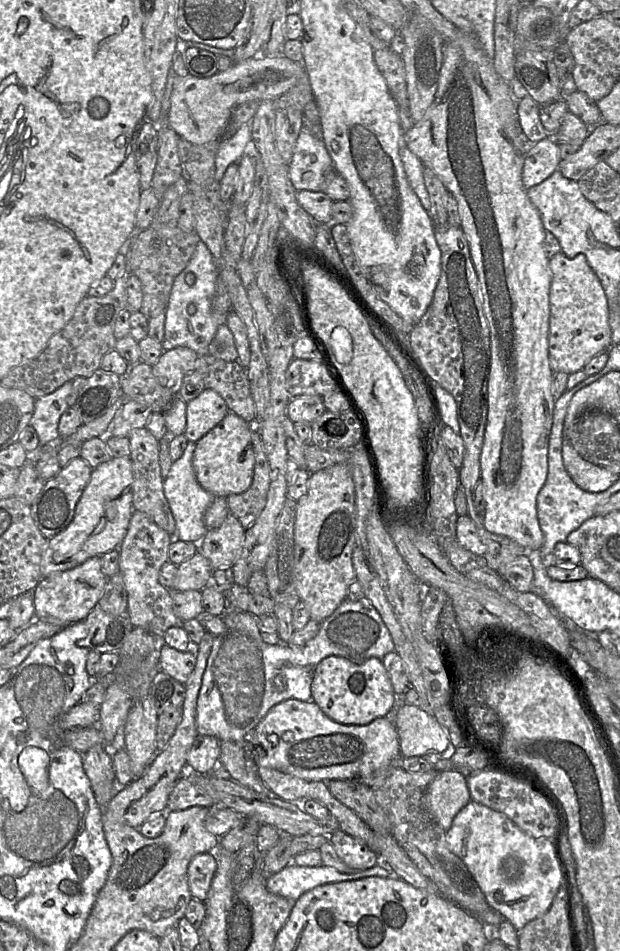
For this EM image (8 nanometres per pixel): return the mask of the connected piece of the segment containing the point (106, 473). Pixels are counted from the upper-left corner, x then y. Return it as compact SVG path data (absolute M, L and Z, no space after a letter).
M130 457L112 458L100 464L91 472L75 508L69 525L53 538L47 540L47 546L41 559L43 578L54 573L70 570L93 557L118 549L126 535L132 507L133 471Z

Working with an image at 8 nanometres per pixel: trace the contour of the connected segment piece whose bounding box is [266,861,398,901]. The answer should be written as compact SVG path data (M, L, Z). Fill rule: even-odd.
M292 861L266 880L267 889L274 894L296 901L305 892L328 883L359 880L368 877L398 878L393 872L376 864L358 873L345 874L325 865L298 866Z

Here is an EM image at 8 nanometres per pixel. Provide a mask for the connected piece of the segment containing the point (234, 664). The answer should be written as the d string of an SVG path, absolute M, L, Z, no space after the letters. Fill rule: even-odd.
M363 597L359 601L355 602L345 599L330 616L328 616L324 621L320 623L320 628L317 635L303 646L293 646L283 643L272 645L265 643L261 638L261 631L259 629L258 619L249 612L239 610L227 610L221 617L223 617L223 620L227 626L227 630L222 636L216 636L213 639L211 650L207 658L207 664L202 676L202 682L199 689L196 706L196 729L198 735L214 736L219 741L245 741L248 733L263 719L267 712L273 706L282 701L288 699L312 701L311 682L313 679L313 674L318 663L324 658L328 656L340 656L352 661L353 663L361 664L371 657L377 657L379 659L382 659L387 653L395 651L395 646L388 628L383 622L379 612L366 597ZM277 675L283 676L285 680L285 687L283 690L278 690L274 688L273 680Z

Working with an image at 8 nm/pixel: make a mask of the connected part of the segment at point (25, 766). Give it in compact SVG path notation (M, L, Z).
M26 748L18 758L19 767L34 792L44 792L48 786L47 753L38 748Z

